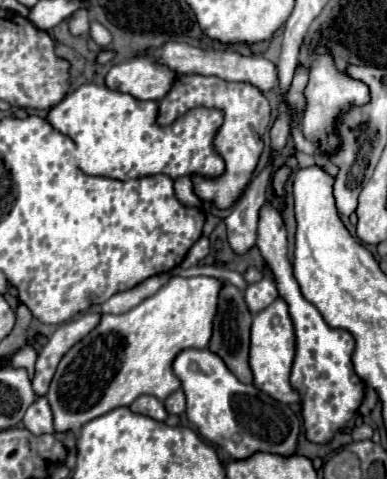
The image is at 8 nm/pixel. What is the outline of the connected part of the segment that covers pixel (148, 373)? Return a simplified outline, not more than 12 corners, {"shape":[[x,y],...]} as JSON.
{"shape":[[173,277],[61,359],[57,433],[181,381],[207,347],[221,281]]}

